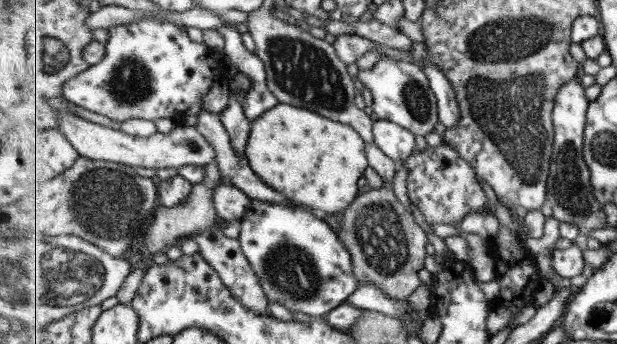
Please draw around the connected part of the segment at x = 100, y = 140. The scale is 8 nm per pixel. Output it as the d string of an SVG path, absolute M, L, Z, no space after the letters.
M58 111L60 130L78 149L81 156L103 162L122 163L149 169L180 168L181 166L209 165L216 161L216 147L196 128L196 126L175 126L169 134L156 132L149 137L137 137L121 131L118 126L105 126L87 121L76 114Z

